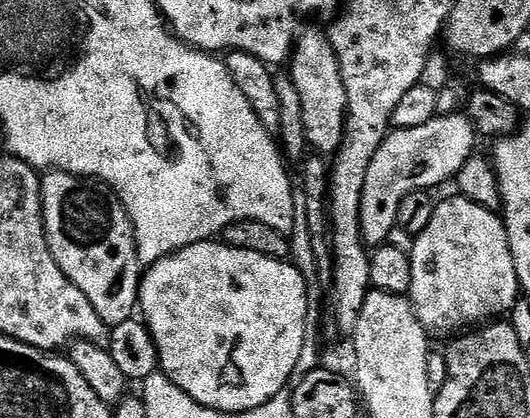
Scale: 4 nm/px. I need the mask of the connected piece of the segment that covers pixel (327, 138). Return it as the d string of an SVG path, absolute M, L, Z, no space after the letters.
M306 28L300 34L293 56L287 65L287 75L299 91L299 103L303 107L303 131L305 140L318 154L333 155L345 136L347 115L347 91L343 87L343 75L339 59L331 47L328 36L317 29Z

